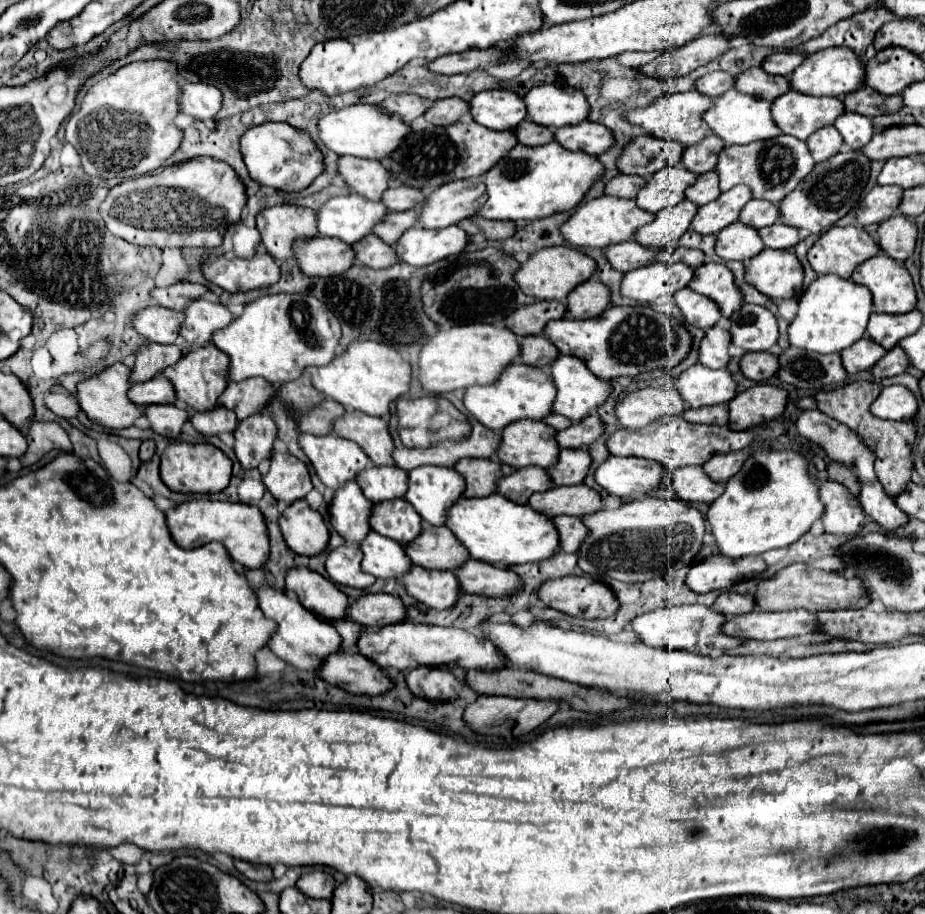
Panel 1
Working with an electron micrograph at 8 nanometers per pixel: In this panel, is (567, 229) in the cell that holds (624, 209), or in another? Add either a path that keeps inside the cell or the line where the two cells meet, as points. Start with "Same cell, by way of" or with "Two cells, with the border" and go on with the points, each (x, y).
Same cell, by way of (617, 219)

